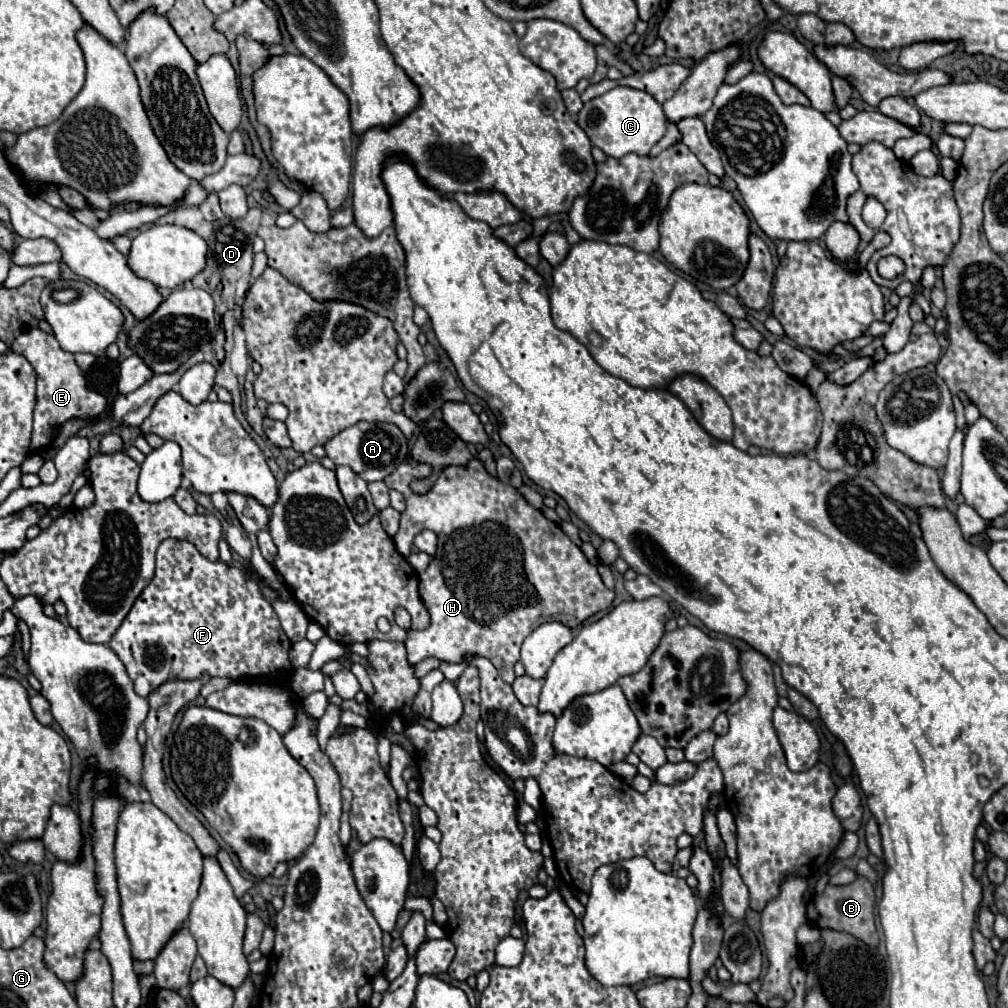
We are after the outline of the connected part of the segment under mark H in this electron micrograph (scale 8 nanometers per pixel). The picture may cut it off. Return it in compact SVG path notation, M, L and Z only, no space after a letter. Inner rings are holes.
M472 459L468 465L462 465L462 467L446 467L446 469L440 473L440 477L434 481L434 485L432 485L430 491L426 491L426 493L422 493L422 495L416 495L416 497L408 497L408 485L410 485L410 481L412 481L412 479L426 479L426 477L430 477L430 473L432 473L432 467L426 465L426 463L416 463L416 465L400 463L400 467L398 467L392 475L388 475L388 477L384 479L384 483L386 483L390 489L400 491L400 493L404 495L404 499L406 499L406 511L402 513L400 531L398 531L398 535L394 537L396 551L398 551L400 555L410 555L412 539L414 539L420 531L424 531L424 529L430 529L430 531L434 531L434 533L438 535L438 551L436 551L436 555L432 557L428 569L420 575L420 585L418 585L420 599L422 599L422 603L424 603L424 607L426 607L426 611L428 611L428 615L430 615L430 625L428 625L426 629L422 629L422 631L410 631L410 633L408 633L408 639L406 639L408 661L410 661L412 665L416 665L416 663L420 663L420 661L426 659L426 657L436 657L436 659L440 659L440 661L460 663L462 657L464 657L464 653L472 653L472 655L480 655L480 657L490 659L492 665L498 669L500 677L504 679L504 683L512 685L514 679L516 679L516 675L514 675L514 663L520 659L520 645L522 645L522 641L526 639L526 635L530 635L538 625L542 625L542 619L544 619L544 621L560 621L562 625L574 629L574 627L578 627L582 621L586 621L590 615L594 615L594 613L598 613L598 611L602 611L602 609L608 609L608 607L612 605L612 601L614 601L614 591L608 591L608 589L606 589L606 585L604 585L602 579L600 579L600 573L598 573L596 565L590 563L590 561L584 557L584 553L580 551L580 547L574 545L574 543L566 537L566 533L564 533L556 523L552 523L550 519L546 519L540 509L528 505L526 499L524 499L514 487L510 487L510 485L500 483L498 479L494 479L494 477L484 469L484 465L482 465L478 459Z

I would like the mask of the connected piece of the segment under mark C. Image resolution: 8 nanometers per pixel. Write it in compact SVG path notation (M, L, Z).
M614 87L608 93L584 103L576 121L590 137L592 145L600 147L610 157L624 157L628 153L648 155L650 149L664 137L668 125L662 105L646 91L632 87Z

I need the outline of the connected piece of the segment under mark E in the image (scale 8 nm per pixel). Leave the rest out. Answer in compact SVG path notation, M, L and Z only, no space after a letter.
M34 327L30 331L26 331L24 335L20 335L10 349L18 355L24 355L36 375L38 375L38 403L34 409L34 433L32 433L32 451L44 451L50 443L52 443L52 431L54 427L62 425L64 421L72 419L72 417L80 417L80 419L92 419L96 415L100 415L106 409L106 399L94 391L90 391L86 387L84 375L78 369L74 355L68 351L62 351L56 337Z

